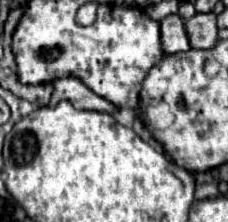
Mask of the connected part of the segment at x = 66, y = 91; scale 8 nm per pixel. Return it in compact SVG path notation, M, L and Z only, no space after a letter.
M67 77L67 79L55 79L53 81L55 91L47 107L55 107L59 101L71 101L75 109L93 109L93 111L103 111L103 113L115 113L117 107L105 101L103 97L95 95L89 87L85 87L79 79Z

